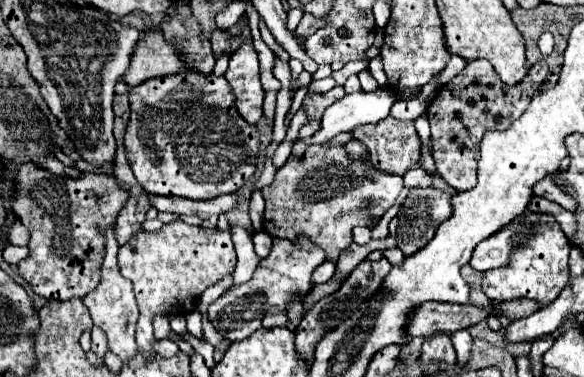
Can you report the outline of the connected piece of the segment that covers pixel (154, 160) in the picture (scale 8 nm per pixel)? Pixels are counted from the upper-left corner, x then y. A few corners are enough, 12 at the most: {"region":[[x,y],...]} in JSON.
{"region":[[225,77],[131,89],[147,193],[213,199],[255,173],[259,131]]}

